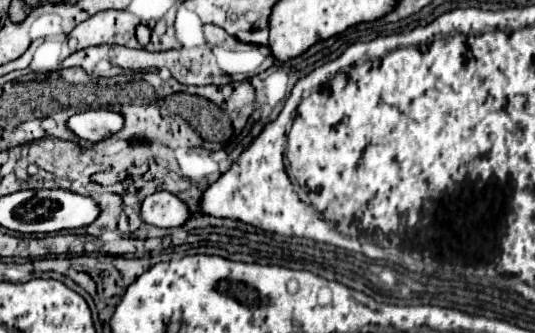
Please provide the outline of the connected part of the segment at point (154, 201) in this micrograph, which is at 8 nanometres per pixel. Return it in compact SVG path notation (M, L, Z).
M167 191L149 195L141 205L141 219L155 227L179 227L187 217L187 205Z

